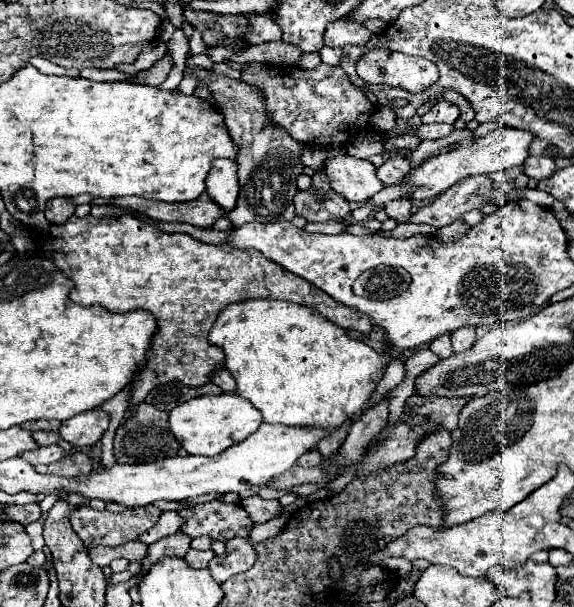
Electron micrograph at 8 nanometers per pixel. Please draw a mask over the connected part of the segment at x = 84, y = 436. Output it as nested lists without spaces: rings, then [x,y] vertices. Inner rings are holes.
[[[97,408],[93,412],[81,412],[61,422],[59,436],[73,448],[87,448],[101,440],[107,426],[109,426],[109,414]]]

